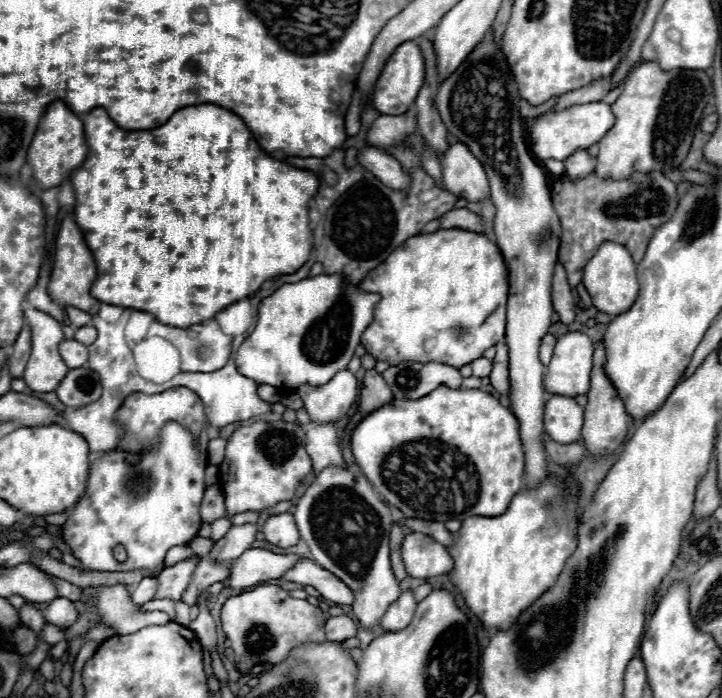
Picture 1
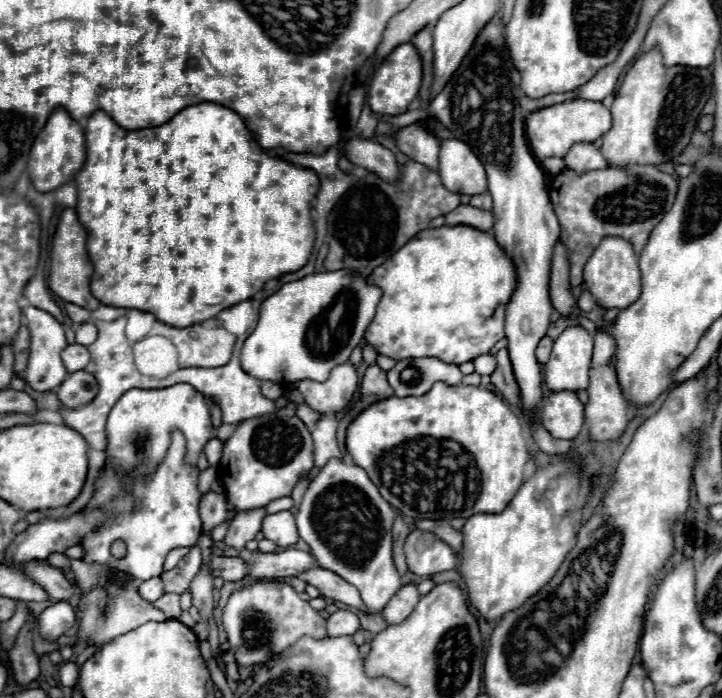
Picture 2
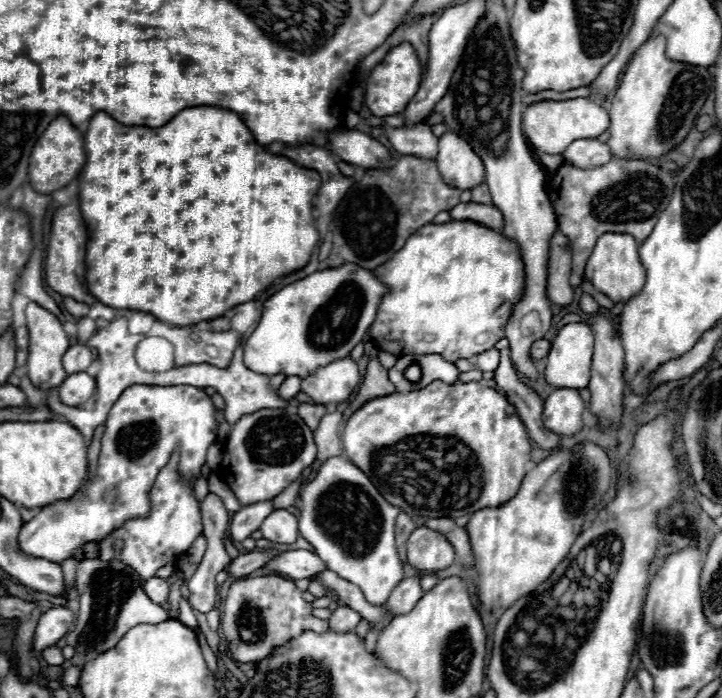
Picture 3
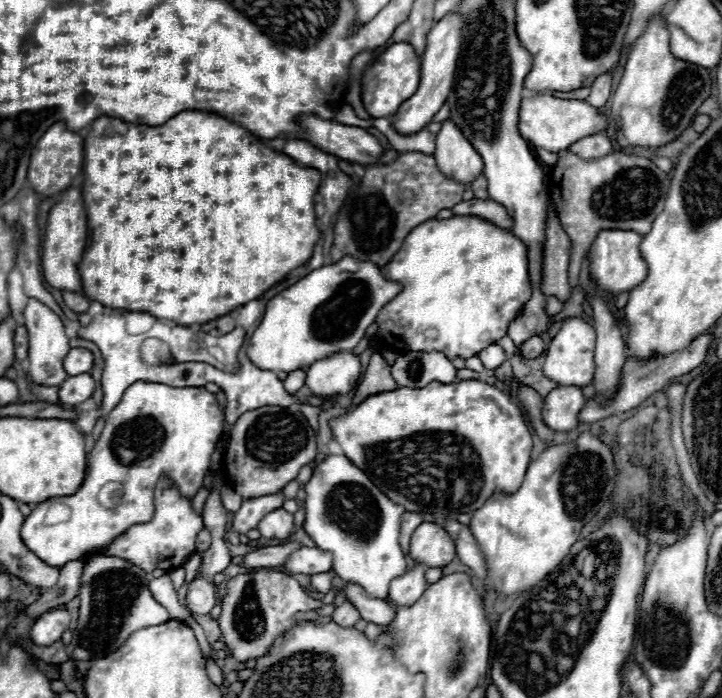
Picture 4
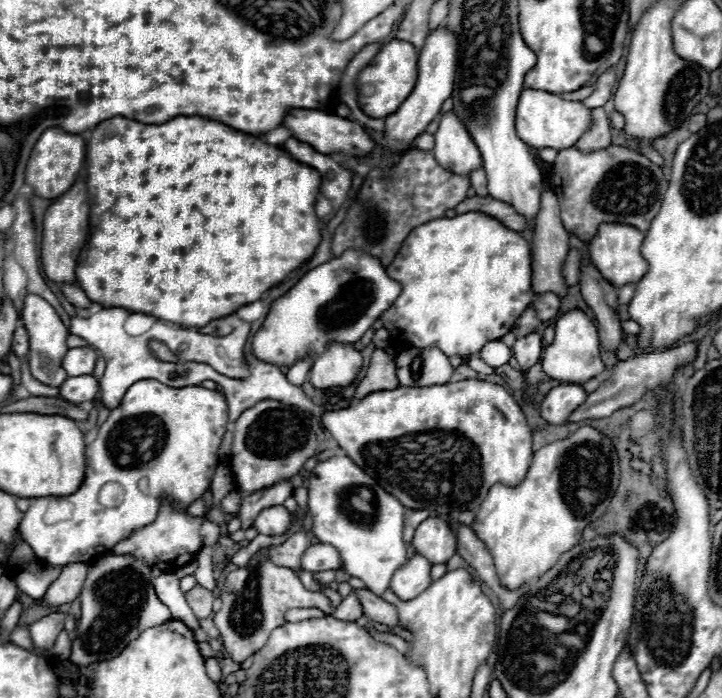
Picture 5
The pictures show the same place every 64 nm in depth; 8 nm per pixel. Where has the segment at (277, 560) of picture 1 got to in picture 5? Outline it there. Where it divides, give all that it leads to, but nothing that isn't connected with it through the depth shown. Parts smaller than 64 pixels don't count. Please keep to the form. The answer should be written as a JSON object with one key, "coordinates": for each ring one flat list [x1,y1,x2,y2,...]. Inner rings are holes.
{"coordinates":[[312,544,302,556,302,570,322,572,338,570,342,566,340,552,332,544]]}

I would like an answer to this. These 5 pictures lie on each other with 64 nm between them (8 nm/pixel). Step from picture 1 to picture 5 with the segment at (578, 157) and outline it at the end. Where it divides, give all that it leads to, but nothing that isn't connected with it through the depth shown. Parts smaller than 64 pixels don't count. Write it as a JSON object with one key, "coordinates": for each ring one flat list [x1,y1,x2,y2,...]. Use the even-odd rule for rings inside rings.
{"coordinates":[[594,108,592,110,592,122,590,128,580,136,576,146,580,150,602,150,612,144,612,134,610,134,610,120,604,112,604,108]]}

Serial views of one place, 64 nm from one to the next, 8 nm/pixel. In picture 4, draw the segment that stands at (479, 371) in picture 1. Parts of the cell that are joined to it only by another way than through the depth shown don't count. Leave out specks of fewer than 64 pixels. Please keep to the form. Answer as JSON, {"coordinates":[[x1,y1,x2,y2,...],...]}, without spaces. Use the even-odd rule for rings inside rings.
{"coordinates":[[490,344,488,348,484,348,484,350,478,354,478,358,480,358,482,364,486,366,486,370,496,370,508,356,506,356,506,352,504,352,502,346]]}

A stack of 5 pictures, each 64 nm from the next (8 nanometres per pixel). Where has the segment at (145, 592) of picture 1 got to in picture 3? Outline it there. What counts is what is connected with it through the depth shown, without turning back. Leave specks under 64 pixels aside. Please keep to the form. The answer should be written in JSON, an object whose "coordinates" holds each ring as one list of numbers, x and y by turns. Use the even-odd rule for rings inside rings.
{"coordinates":[[150,578,146,584,144,584,144,590,146,594,150,596,152,602,158,602,158,604,164,604,168,602,168,594,170,594,170,586,164,578]]}

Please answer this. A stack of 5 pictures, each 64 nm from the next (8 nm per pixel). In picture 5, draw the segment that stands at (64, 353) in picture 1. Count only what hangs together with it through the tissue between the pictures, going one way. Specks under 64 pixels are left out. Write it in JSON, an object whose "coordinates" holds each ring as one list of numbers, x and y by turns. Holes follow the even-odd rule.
{"coordinates":[[88,346,70,348,62,360,62,368,68,372,68,376,92,374,96,358,98,358,98,354,94,348,88,348]]}

